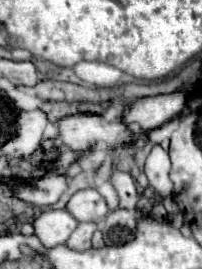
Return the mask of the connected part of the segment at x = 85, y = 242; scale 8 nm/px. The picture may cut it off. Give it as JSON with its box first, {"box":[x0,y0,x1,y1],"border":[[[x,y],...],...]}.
{"box":[67,222,99,250],"border":[[[81,222],[75,232],[71,234],[71,238],[67,240],[67,246],[73,248],[73,250],[87,250],[91,246],[91,236],[93,232],[97,230],[99,226],[97,224],[91,224],[91,222]]]}

